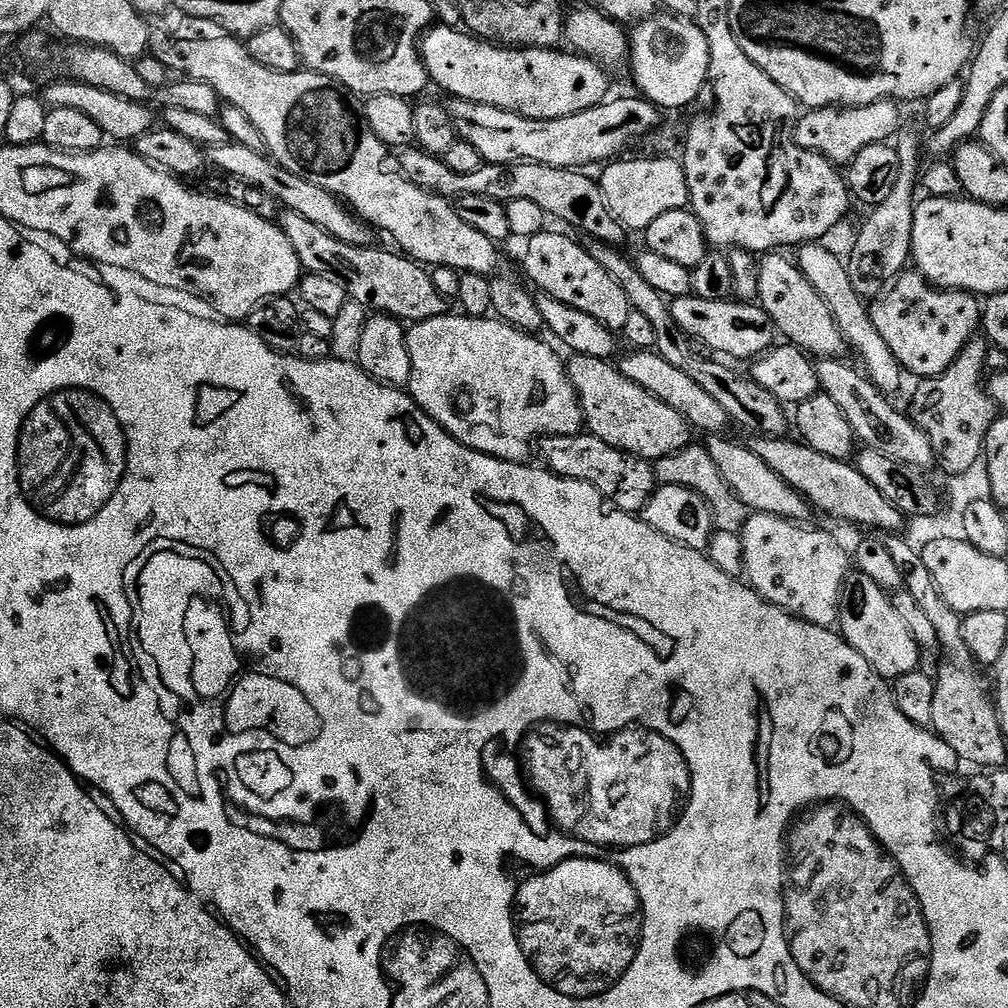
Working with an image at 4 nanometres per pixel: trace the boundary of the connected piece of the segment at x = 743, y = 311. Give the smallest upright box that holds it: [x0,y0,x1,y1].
[671,296,774,361]

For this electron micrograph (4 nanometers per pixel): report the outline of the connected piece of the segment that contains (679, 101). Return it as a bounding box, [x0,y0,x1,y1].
[630,14,710,110]

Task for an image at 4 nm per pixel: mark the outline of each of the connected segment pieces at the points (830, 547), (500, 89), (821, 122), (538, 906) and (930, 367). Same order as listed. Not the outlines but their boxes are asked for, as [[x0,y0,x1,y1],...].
[[742,512,850,628],[420,26,609,120],[796,100,902,166],[514,859,644,1000],[868,270,981,378]]

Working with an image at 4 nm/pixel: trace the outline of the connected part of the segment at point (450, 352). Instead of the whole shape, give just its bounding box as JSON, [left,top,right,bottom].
[406,314,585,462]

